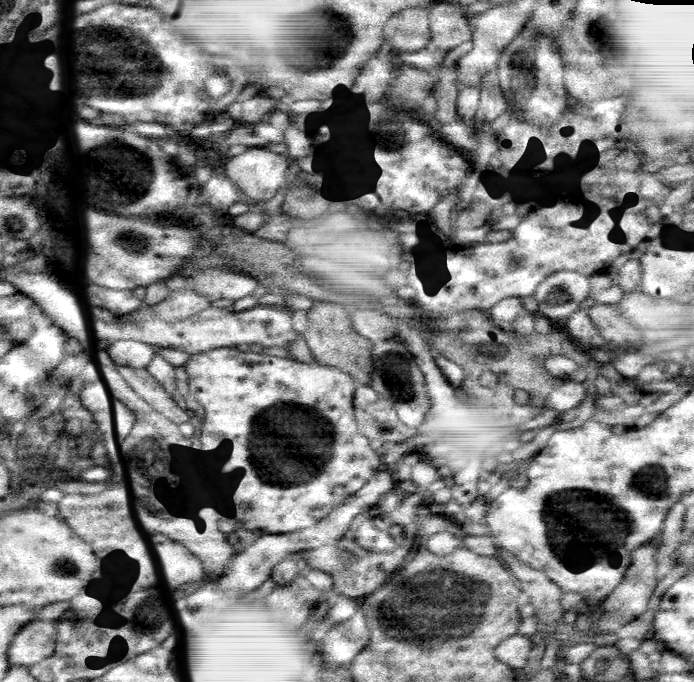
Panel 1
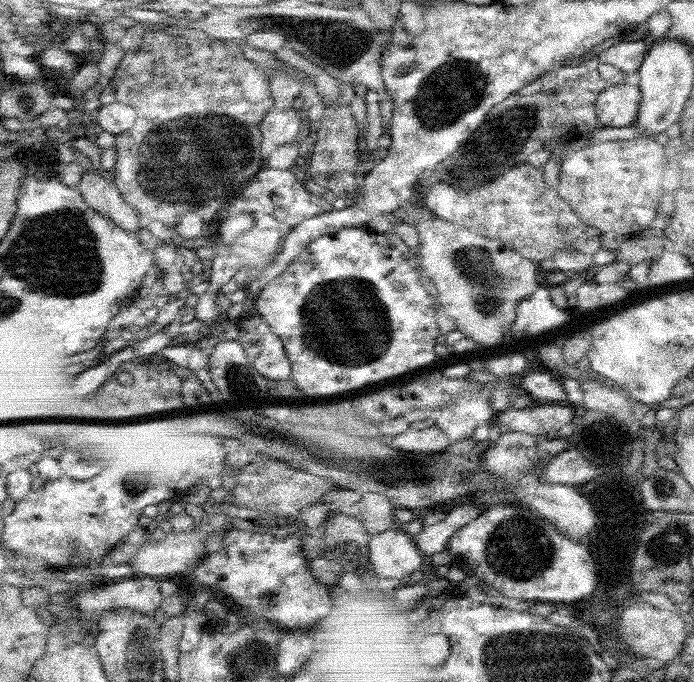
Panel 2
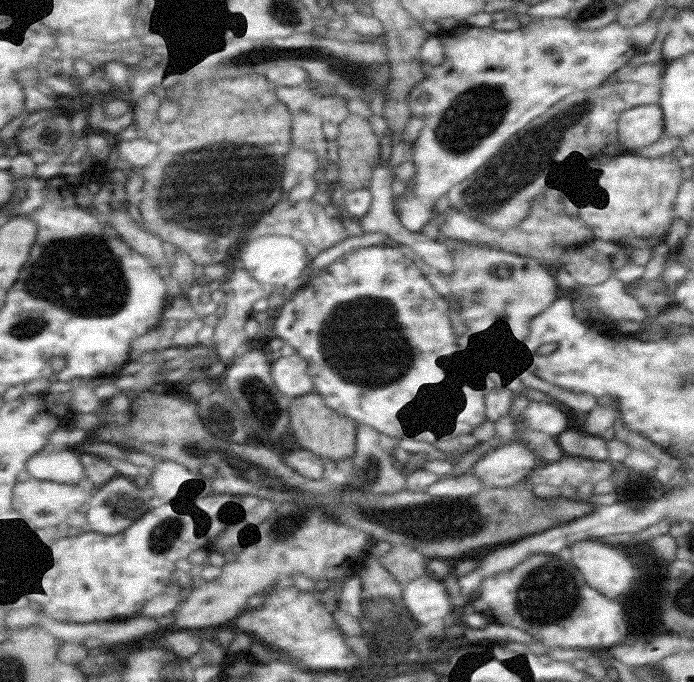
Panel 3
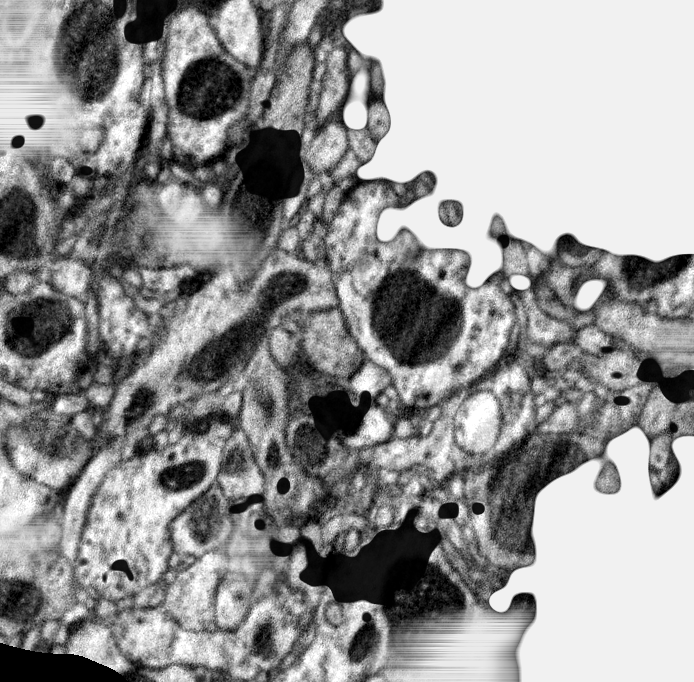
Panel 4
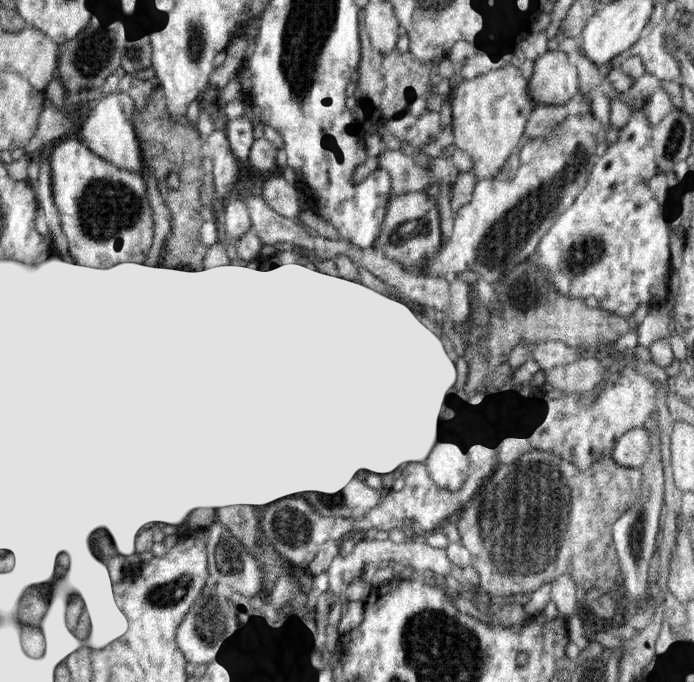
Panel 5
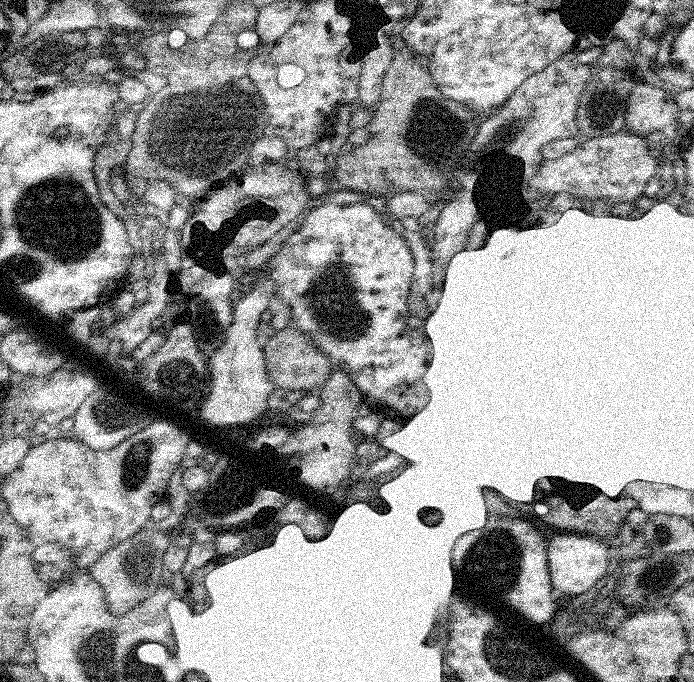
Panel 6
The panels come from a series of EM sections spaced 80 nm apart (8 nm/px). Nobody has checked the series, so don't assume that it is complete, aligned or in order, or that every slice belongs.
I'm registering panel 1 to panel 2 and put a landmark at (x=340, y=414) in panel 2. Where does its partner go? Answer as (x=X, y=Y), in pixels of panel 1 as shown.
(x=300, y=318)

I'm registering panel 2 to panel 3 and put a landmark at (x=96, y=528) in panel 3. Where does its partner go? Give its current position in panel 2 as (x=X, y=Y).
(x=66, y=475)

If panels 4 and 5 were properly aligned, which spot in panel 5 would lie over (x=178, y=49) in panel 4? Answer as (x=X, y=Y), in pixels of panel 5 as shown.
(x=62, y=177)

